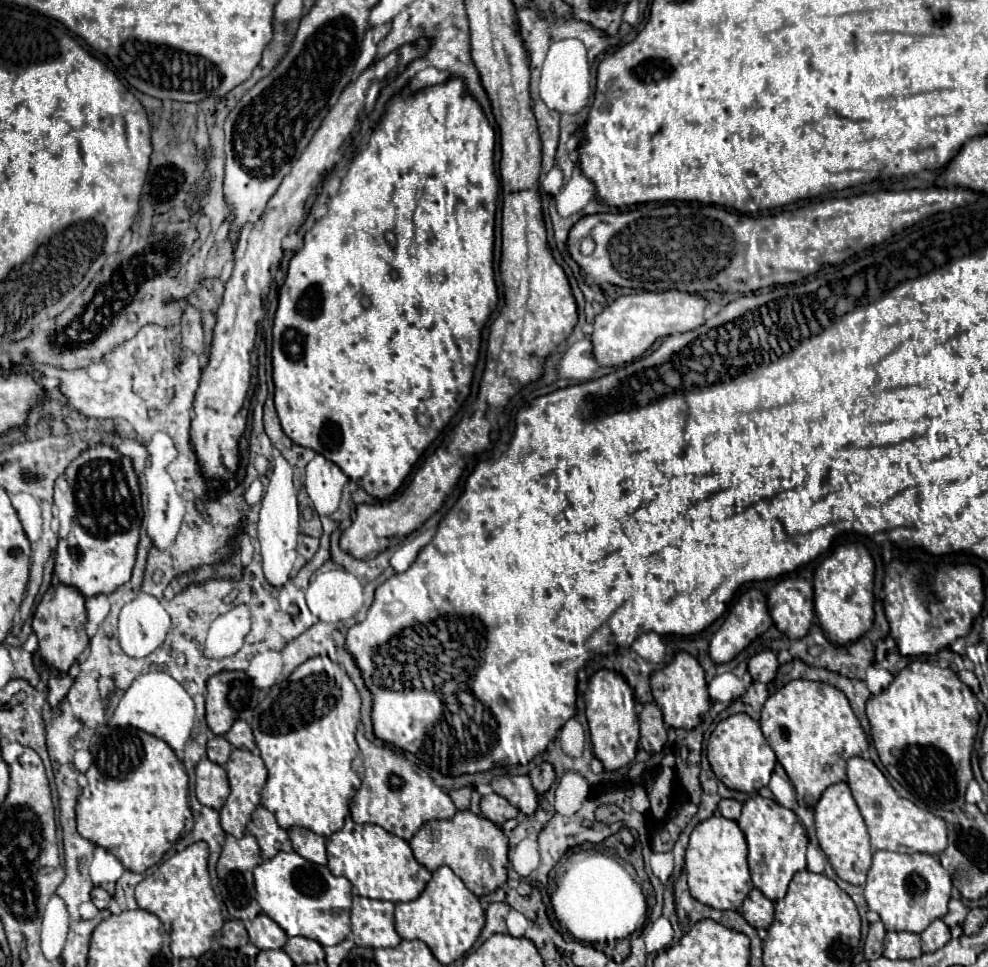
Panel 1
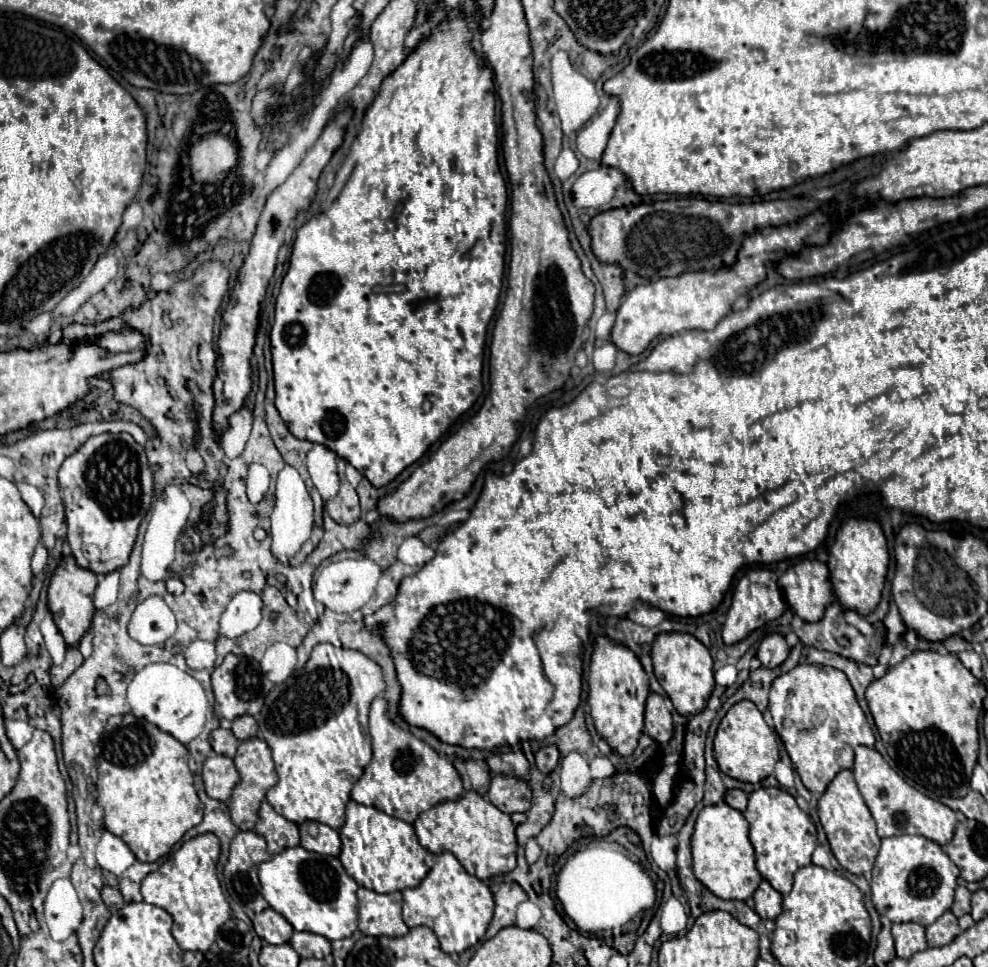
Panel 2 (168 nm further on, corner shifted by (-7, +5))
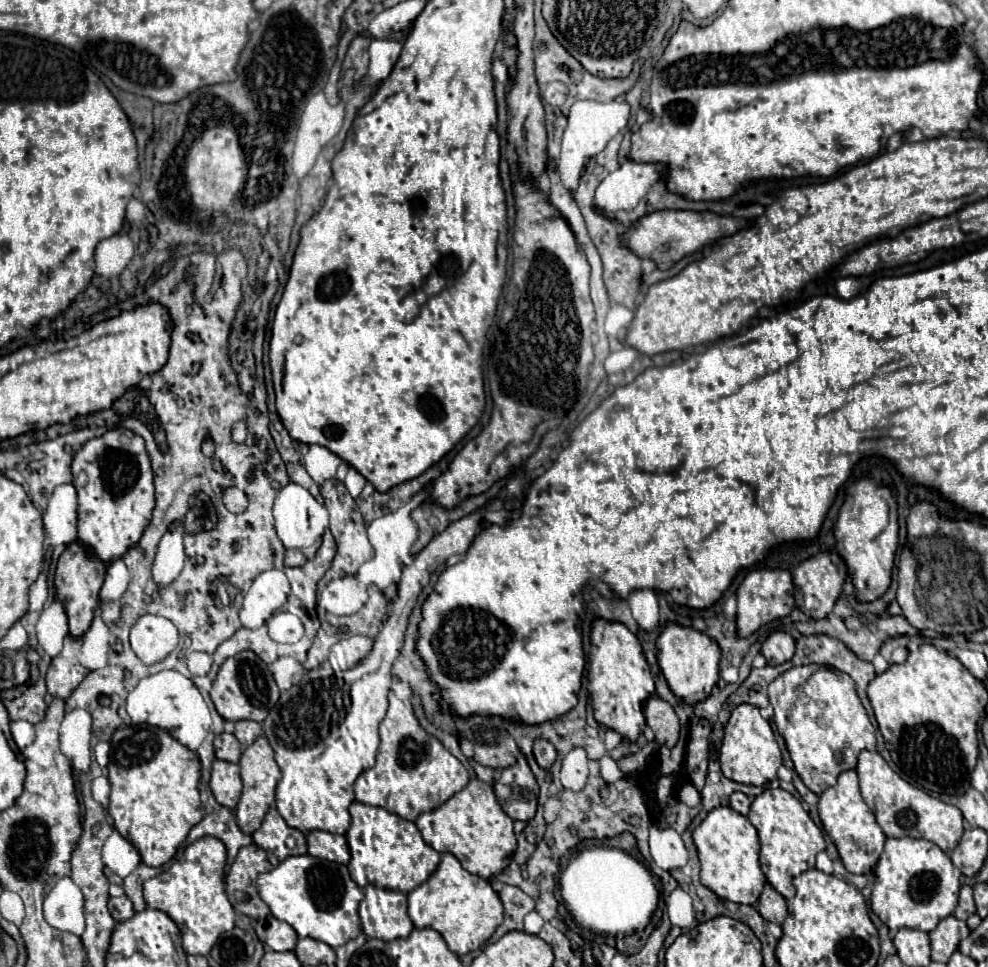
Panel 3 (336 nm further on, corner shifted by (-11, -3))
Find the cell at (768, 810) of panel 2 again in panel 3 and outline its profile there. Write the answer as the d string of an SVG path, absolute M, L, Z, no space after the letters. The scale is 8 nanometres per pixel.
M783 788L763 790L751 804L749 822L757 828L761 840L761 870L767 876L767 882L787 900L793 900L793 878L815 868L815 856L825 850L823 832L803 810L801 802Z

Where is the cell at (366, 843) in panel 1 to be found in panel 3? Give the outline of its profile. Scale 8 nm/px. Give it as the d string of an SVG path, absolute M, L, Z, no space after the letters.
M357 800L351 802L349 814L351 828L345 836L351 850L351 862L347 868L357 886L365 888L367 884L375 884L381 888L411 892L419 884L423 884L423 880L427 880L427 876L431 876L431 872L435 872L435 868L439 866L441 854L423 840L413 822L403 820L401 816L385 808L369 806Z

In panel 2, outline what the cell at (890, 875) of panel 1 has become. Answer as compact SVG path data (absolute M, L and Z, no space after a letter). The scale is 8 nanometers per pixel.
M891 836L881 840L881 850L873 866L871 898L877 912L885 914L891 922L915 922L929 926L951 908L957 878L957 866L939 844L923 836Z

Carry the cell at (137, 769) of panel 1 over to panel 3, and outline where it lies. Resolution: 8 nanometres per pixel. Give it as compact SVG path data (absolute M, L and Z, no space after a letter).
M125 726L113 732L111 760L107 768L111 782L107 812L115 820L115 830L139 850L141 860L147 866L163 866L175 856L179 844L187 838L189 830L205 816L197 788L201 778L201 762L197 754L157 726Z

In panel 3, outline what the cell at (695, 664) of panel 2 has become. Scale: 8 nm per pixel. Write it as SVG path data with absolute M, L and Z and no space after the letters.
M667 622L661 634L657 636L657 660L661 672L665 670L665 680L669 682L673 694L687 704L697 704L699 700L705 700L711 694L713 686L719 680L719 658L719 644L705 632L699 632L691 626Z

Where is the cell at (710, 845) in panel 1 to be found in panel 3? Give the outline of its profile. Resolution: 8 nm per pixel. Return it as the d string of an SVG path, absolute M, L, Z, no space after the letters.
M731 806L713 808L693 832L701 860L701 884L735 904L755 904L767 882L759 866L759 836L755 826Z

